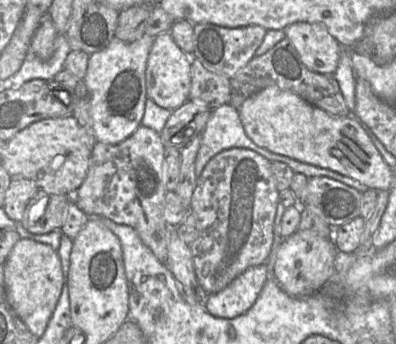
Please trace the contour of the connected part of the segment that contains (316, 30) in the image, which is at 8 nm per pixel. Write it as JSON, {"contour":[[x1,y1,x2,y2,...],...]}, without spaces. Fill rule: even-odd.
{"contour":[[294,22,283,31,310,71,335,73,342,46,323,24]]}

